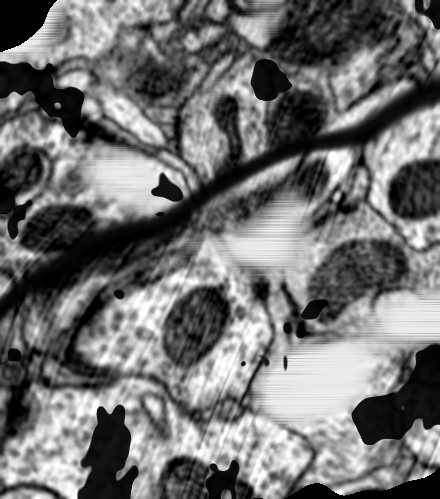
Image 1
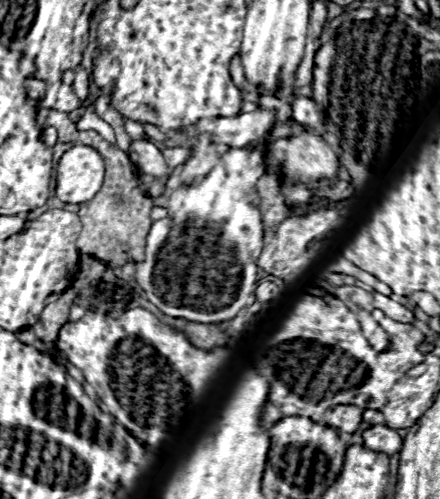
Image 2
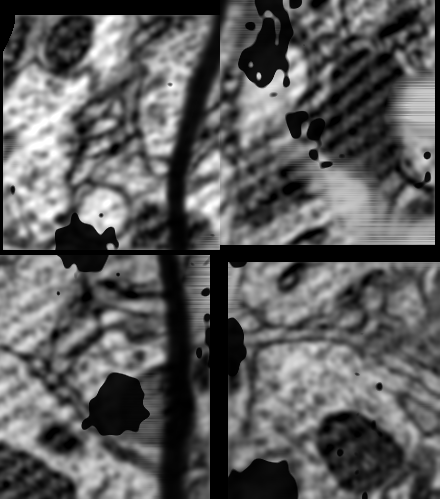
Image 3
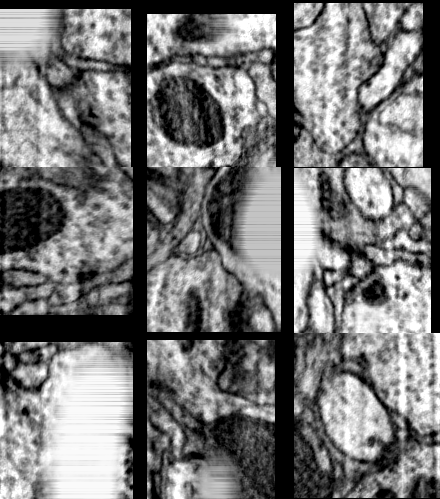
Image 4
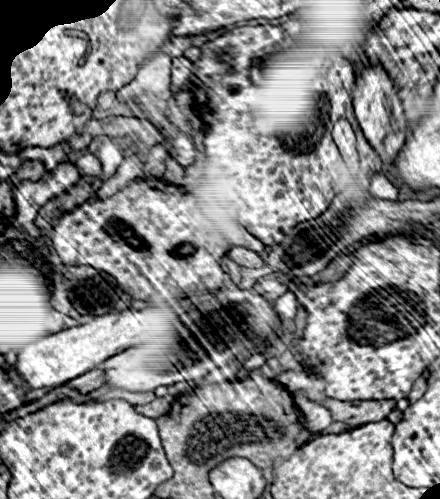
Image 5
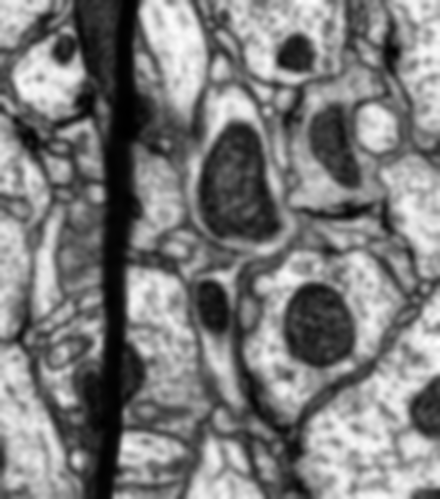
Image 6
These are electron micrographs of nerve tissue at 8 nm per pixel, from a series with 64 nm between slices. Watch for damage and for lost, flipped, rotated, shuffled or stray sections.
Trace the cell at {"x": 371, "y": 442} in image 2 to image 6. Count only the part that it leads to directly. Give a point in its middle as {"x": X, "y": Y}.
{"x": 79, "y": 460}

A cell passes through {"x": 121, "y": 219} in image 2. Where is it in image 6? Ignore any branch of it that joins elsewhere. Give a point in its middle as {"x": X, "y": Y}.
{"x": 337, "y": 177}

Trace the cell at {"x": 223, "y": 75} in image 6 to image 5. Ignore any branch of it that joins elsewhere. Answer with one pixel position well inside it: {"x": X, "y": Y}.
{"x": 85, "y": 383}

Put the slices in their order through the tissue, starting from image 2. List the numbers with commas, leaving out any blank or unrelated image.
2, 4, 3, 6, 5, 1

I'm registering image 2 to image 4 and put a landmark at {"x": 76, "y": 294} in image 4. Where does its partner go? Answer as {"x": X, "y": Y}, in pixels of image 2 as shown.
{"x": 351, "y": 288}

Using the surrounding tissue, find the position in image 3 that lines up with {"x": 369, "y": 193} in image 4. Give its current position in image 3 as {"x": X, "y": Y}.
{"x": 111, "y": 208}

